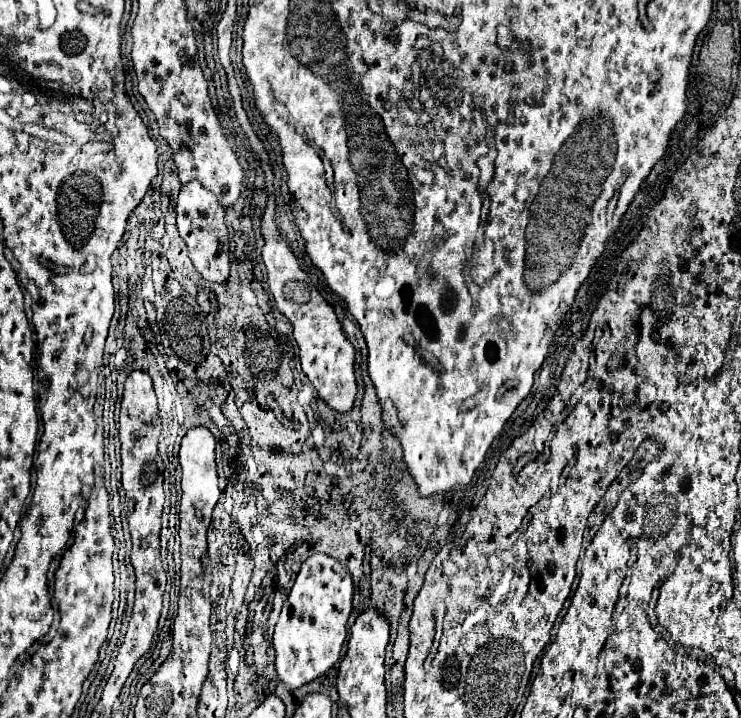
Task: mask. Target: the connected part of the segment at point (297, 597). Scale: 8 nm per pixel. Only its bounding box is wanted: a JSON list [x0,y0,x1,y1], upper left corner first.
[274,553,354,689]

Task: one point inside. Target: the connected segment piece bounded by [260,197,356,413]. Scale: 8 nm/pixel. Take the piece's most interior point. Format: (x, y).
(327, 357)

